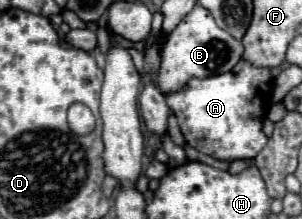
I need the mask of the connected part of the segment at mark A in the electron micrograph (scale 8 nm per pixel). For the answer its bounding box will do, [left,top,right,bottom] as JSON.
[166,61,272,161]

